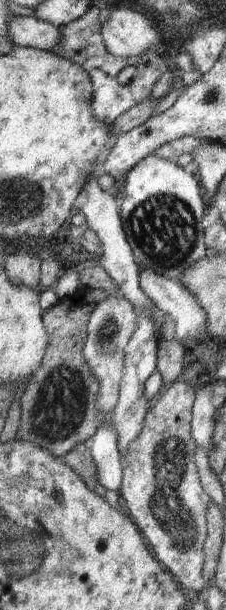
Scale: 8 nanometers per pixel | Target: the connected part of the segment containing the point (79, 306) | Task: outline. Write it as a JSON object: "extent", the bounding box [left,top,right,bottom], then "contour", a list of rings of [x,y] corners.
{"extent":[16,287,107,459],"contour":[[[81,287],[71,297],[63,297],[43,311],[47,348],[39,368],[25,385],[22,423],[19,423],[16,439],[34,444],[55,458],[61,459],[79,443],[88,443],[107,420],[103,413],[97,411],[99,383],[82,357],[89,319],[95,305],[103,303],[105,298],[104,290]]]}

